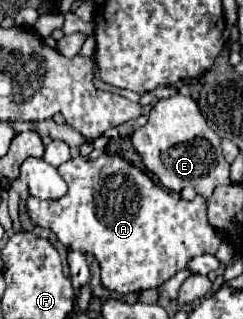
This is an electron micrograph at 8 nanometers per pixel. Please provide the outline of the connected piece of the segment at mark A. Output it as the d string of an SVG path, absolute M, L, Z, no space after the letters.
M103 153L97 159L75 157L57 167L59 175L67 183L67 193L55 201L43 201L37 197L27 199L27 215L33 225L51 229L57 239L73 251L91 253L101 267L101 281L107 289L125 295L145 289L157 289L177 271L183 271L189 259L197 255L215 255L221 245L221 235L207 223L207 201L201 195L195 195L193 201L185 201L161 185L157 185L145 171L131 165L119 155Z

